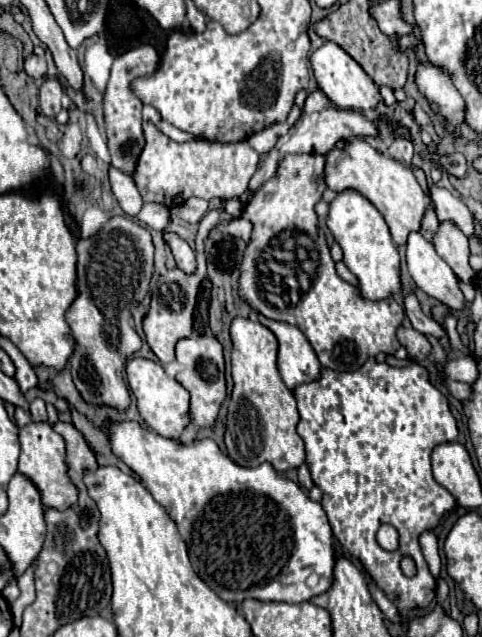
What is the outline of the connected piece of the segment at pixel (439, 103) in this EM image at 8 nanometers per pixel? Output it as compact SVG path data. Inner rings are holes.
M434 64L418 66L416 84L432 108L446 120L448 132L454 134L454 128L464 120L464 100L454 88L450 76Z

